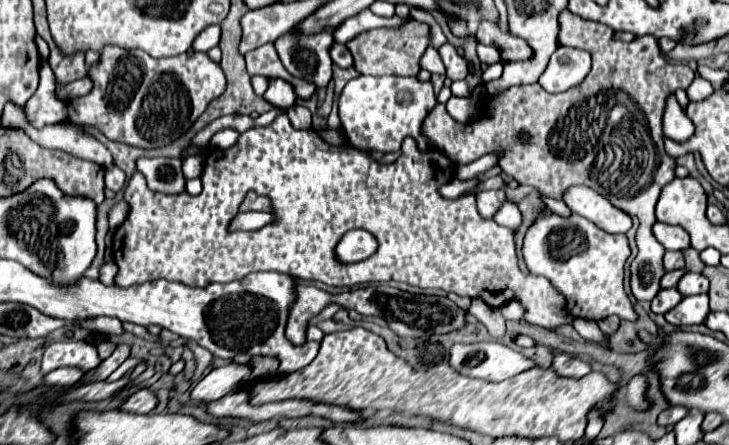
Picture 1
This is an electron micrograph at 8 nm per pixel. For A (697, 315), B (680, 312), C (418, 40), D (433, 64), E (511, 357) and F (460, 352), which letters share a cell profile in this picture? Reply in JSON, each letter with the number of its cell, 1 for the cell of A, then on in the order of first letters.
{"A":1,"B":1,"C":2,"D":3,"E":4,"F":4}

